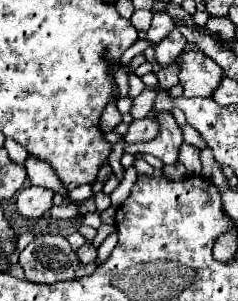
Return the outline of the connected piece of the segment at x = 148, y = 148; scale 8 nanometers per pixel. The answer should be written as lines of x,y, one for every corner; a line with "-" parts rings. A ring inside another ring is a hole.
168,110
154,112
152,116
160,124
160,132
150,142
126,144
124,136
115,131
106,133
105,139
111,144
120,142
126,153
132,155
136,153
152,154
152,156
158,156
160,160
164,160
164,164
176,164
178,162
178,148
182,144
182,130
178,128
172,112
168,112

